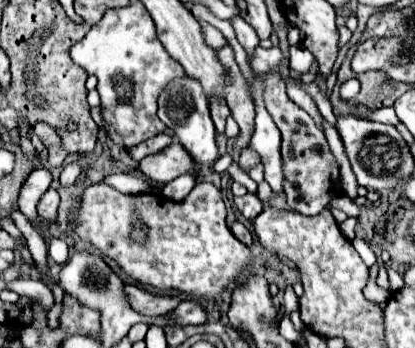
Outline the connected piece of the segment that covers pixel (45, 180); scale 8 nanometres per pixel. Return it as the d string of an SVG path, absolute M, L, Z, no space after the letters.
M37 167L29 177L27 181L23 183L21 187L21 193L19 193L19 207L21 211L27 215L27 219L37 225L37 211L35 211L35 205L37 201L43 197L43 193L49 189L51 185L51 173L43 167Z

